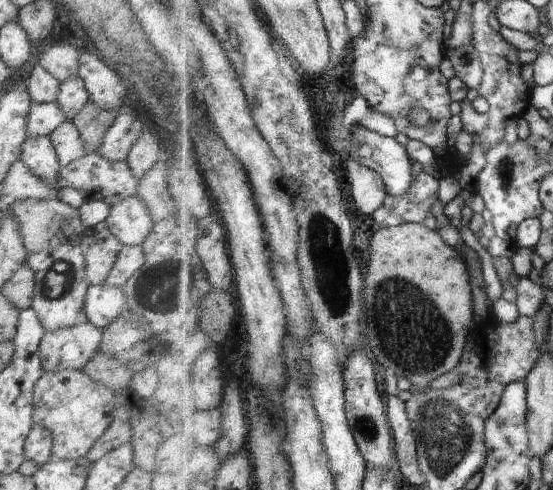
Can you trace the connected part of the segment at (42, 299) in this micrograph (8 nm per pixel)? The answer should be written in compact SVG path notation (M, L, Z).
M62 245L52 251L28 254L26 261L34 273L34 298L31 308L45 332L72 328L89 322L85 315L85 298L90 287L86 280L83 252L78 246Z

